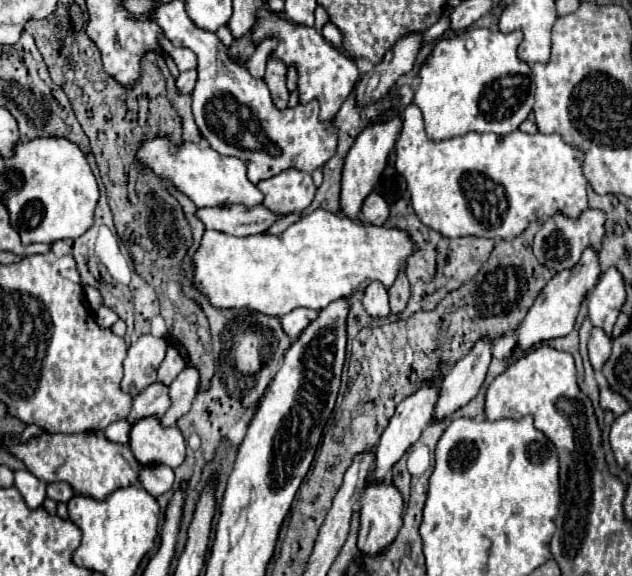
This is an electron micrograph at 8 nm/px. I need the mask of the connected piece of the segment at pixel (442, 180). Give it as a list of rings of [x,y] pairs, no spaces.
[[[408,104],[402,112],[402,132],[396,140],[396,170],[404,176],[408,192],[412,196],[412,208],[416,216],[440,232],[446,238],[458,236],[484,236],[484,238],[516,238],[530,222],[546,220],[556,212],[578,218],[588,208],[588,180],[582,172],[584,152],[560,138],[558,134],[524,134],[520,130],[500,136],[500,134],[476,134],[468,132],[464,136],[448,140],[430,140],[424,130],[422,112],[416,104]]]

